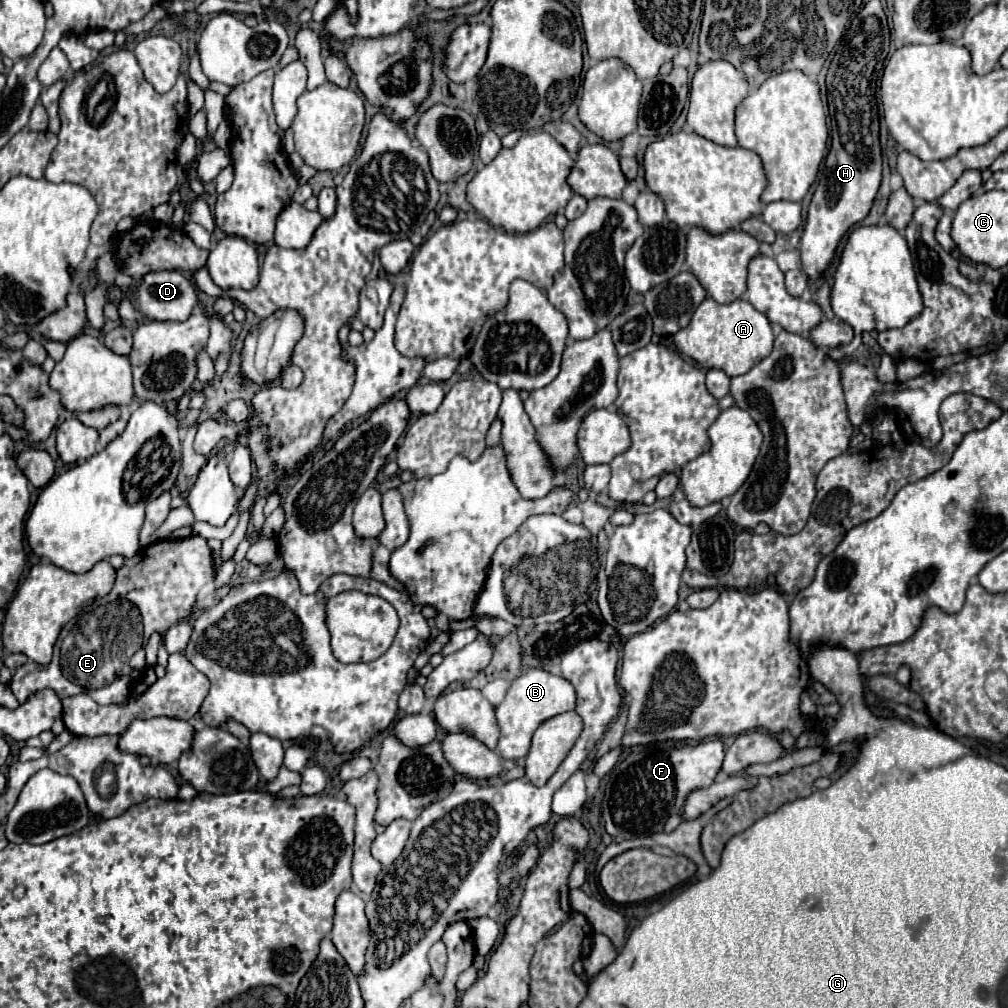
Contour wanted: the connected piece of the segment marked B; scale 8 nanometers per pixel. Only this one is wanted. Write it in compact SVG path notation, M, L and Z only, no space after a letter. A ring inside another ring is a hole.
M529 669L525 671L523 675L519 675L503 703L495 709L495 717L499 721L499 727L501 727L501 737L499 737L499 745L497 745L497 753L503 757L503 759L519 759L519 757L525 757L527 751L529 751L529 745L531 745L531 735L533 731L549 717L555 717L559 713L565 713L565 711L573 711L575 709L575 687L559 677L559 675L553 675L545 669Z

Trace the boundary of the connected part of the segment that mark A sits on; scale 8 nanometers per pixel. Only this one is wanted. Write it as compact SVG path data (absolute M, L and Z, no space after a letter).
M707 297L707 299L697 307L697 311L693 313L689 325L673 335L673 341L675 341L676 348L682 357L694 360L699 366L705 369L713 369L713 367L715 367L715 369L723 369L729 377L743 375L743 373L747 373L755 363L759 363L761 359L765 359L765 357L771 353L773 339L775 339L775 337L773 337L769 319L767 319L763 313L759 313L749 301L745 301L745 299L735 299L733 303L721 305L721 303L717 303L715 299L711 299L711 297Z

